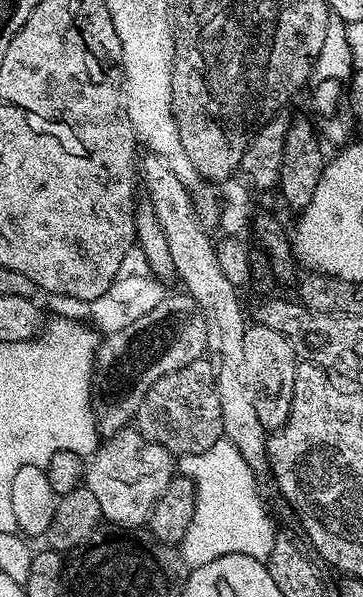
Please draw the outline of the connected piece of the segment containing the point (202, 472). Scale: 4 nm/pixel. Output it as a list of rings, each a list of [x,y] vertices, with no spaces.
[[[222,438],[210,450],[202,450],[202,454],[183,457],[178,468],[196,488],[194,518],[185,534],[188,544],[180,541],[178,545],[185,565],[189,569],[206,566],[206,562],[214,562],[222,554],[246,554],[267,561],[270,550],[274,550],[278,529],[272,525],[268,508],[260,497],[257,473],[242,458],[238,446]]]

